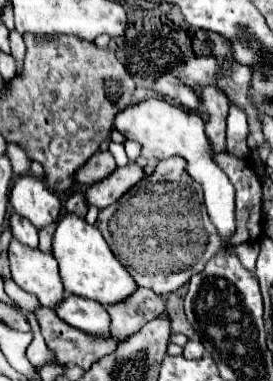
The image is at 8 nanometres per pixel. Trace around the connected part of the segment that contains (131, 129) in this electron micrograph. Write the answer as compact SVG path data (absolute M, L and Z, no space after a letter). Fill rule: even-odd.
M150 98L144 100L136 106L130 106L122 110L114 126L120 134L124 134L128 140L140 142L142 150L140 156L156 162L156 160L166 160L170 156L180 156L186 160L186 172L192 180L202 184L204 190L204 204L212 223L215 225L222 240L230 240L234 230L236 230L235 218L235 189L228 176L222 172L222 168L214 162L214 148L206 136L204 130L204 120L200 114L190 112L182 106L176 106L172 102L160 100L160 98ZM118 122L118 124L116 124Z

